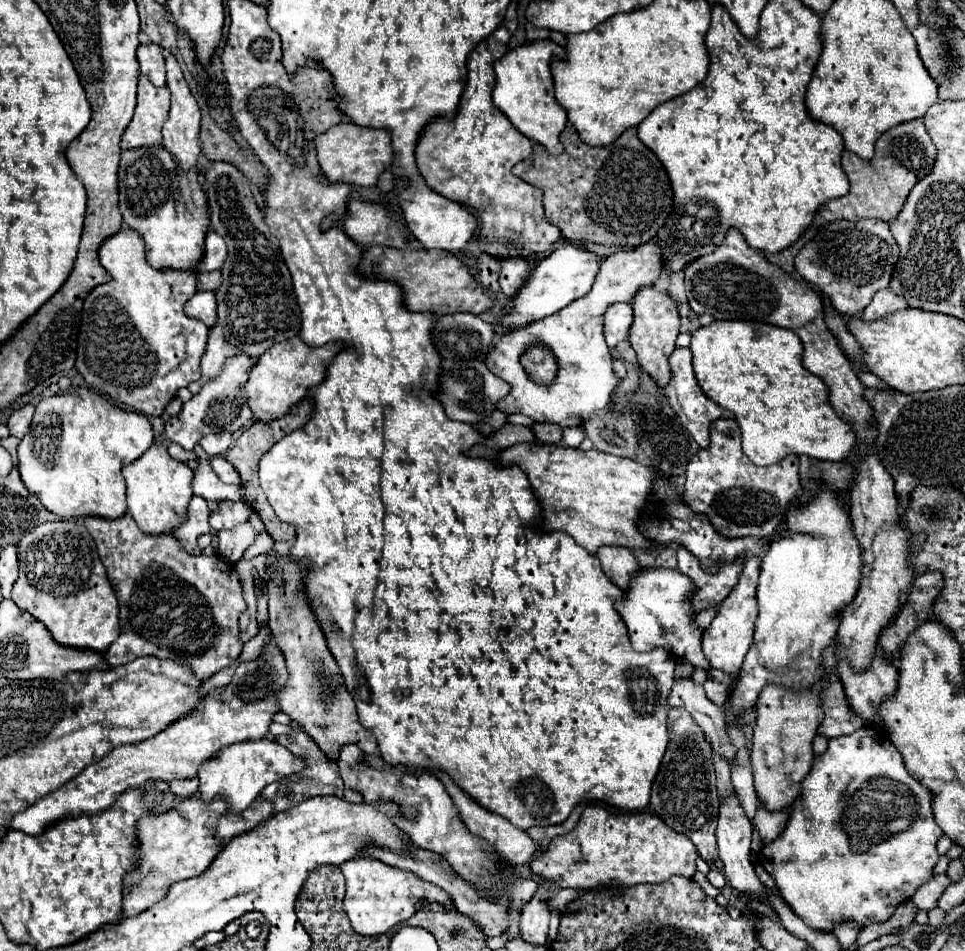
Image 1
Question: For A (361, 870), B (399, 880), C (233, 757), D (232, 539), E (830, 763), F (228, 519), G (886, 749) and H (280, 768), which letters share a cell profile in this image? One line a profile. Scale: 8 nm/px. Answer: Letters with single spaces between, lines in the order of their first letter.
A B
C H
D
E G
F

